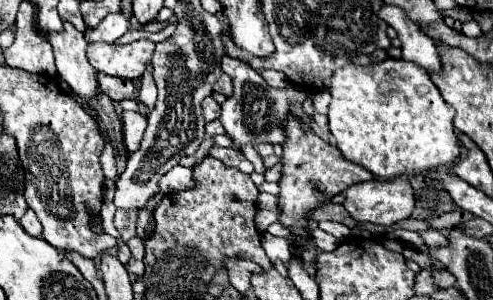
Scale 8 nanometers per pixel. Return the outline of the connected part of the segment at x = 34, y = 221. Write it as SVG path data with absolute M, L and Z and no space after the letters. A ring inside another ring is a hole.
M31 209L23 215L23 219L19 221L19 225L21 225L31 237L41 237L41 223L39 223L39 219L35 217L35 213L33 213Z

